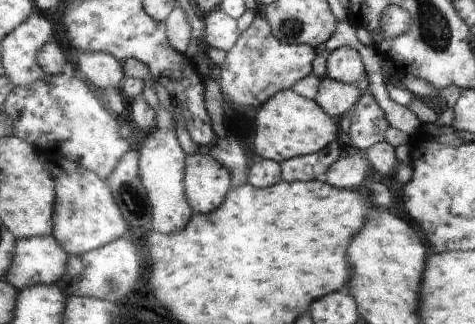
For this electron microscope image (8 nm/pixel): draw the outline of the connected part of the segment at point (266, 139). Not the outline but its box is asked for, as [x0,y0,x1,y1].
[254,90,336,161]

